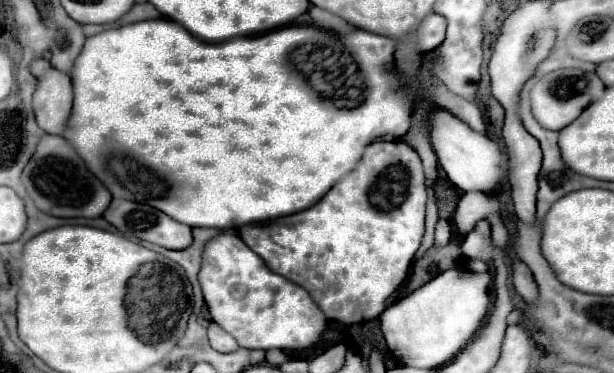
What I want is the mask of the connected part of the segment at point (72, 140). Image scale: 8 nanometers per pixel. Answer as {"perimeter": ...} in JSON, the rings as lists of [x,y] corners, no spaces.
{"perimeter":[[[155,19],[155,21],[131,23],[131,25],[119,27],[119,29],[109,29],[105,33],[87,37],[87,41],[71,69],[73,115],[69,115],[69,123],[67,123],[63,137],[77,151],[77,155],[81,155],[81,159],[85,159],[85,165],[89,167],[89,171],[93,171],[93,175],[97,175],[97,179],[101,179],[101,183],[105,183],[105,187],[109,187],[113,197],[129,199],[129,201],[137,201],[137,203],[149,203],[151,207],[157,207],[171,219],[177,219],[179,223],[185,223],[189,227],[239,229],[241,225],[247,225],[247,223],[275,219],[275,217],[283,217],[283,215],[291,215],[291,213],[309,209],[345,173],[349,173],[357,165],[357,161],[363,155],[363,149],[369,143],[401,139],[411,125],[413,111],[411,111],[409,95],[405,93],[399,77],[391,71],[391,63],[394,62],[395,47],[397,47],[393,39],[375,35],[369,31],[351,33],[351,37],[349,37],[351,57],[353,57],[353,61],[359,61],[359,77],[363,79],[363,85],[367,91],[365,91],[365,103],[361,103],[361,107],[355,107],[353,111],[339,111],[331,103],[321,101],[321,97],[311,91],[311,87],[305,83],[305,79],[301,79],[301,73],[289,65],[287,57],[293,51],[293,47],[297,45],[295,39],[291,39],[291,35],[295,35],[295,33],[289,29],[279,29],[279,31],[271,31],[263,37],[255,37],[255,39],[235,37],[225,43],[201,43],[201,41],[193,39],[181,25],[177,27],[173,21]]]}

